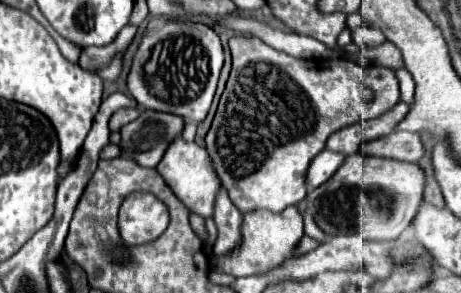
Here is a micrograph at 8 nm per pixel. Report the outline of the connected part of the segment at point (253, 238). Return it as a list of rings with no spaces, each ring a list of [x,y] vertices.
[[[298,206],[286,208],[284,212],[256,210],[244,214],[244,228],[240,228],[240,232],[244,232],[244,240],[240,240],[240,248],[236,248],[232,256],[214,256],[214,268],[235,277],[263,274],[290,260],[304,236],[304,222],[300,220]]]

